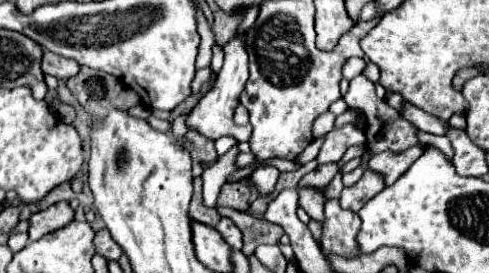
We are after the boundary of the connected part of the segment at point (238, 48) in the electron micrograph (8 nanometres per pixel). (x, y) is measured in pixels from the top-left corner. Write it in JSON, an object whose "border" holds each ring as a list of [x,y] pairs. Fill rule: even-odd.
{"border":[[[238,32],[230,42],[226,42],[224,46],[224,66],[218,74],[218,80],[214,84],[214,88],[202,98],[202,102],[198,102],[198,106],[192,110],[190,118],[188,118],[188,126],[196,128],[200,134],[204,134],[210,140],[218,140],[222,136],[234,136],[240,142],[248,142],[250,140],[250,126],[236,126],[233,121],[233,115],[239,104],[239,98],[244,90],[244,84],[248,80],[248,54],[246,54],[246,34]]]}

